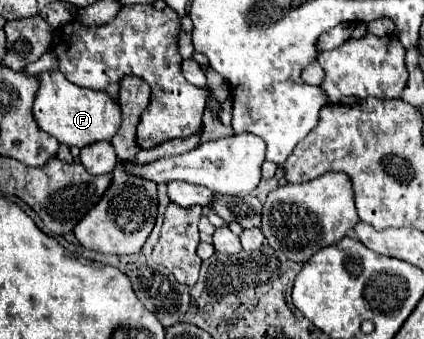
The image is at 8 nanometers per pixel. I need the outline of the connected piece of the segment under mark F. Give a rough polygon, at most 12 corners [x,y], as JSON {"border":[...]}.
{"border":[[56,71],[38,75],[32,115],[68,147],[110,141],[120,105]]}

